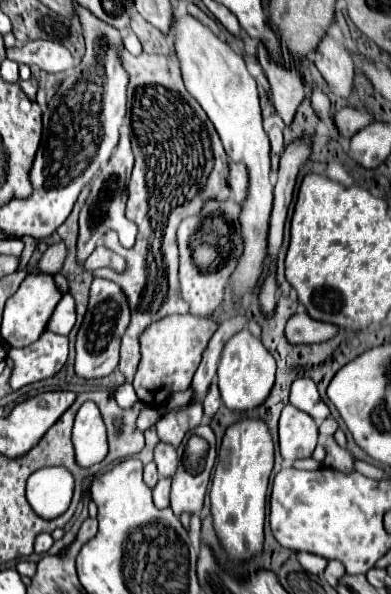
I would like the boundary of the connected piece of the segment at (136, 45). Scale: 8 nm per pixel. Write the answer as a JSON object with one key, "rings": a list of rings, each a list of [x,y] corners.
{"rings":[[[127,29],[127,33],[123,35],[123,47],[131,53],[131,55],[139,55],[141,53],[141,43],[135,37],[135,33],[131,29]]]}

